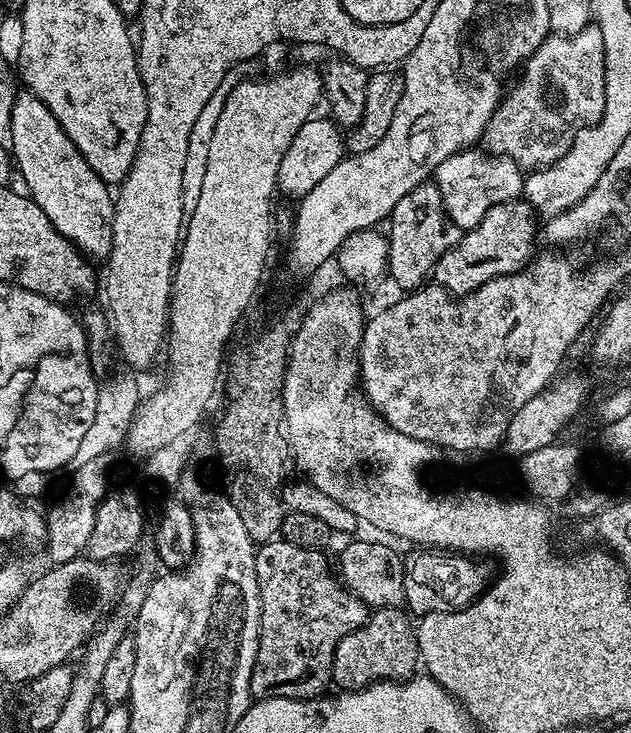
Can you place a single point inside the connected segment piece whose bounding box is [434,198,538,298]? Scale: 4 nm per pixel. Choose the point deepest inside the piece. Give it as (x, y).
(500, 243)

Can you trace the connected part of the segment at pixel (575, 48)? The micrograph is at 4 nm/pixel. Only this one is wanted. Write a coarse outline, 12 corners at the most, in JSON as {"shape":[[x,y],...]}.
{"shape":[[602,30],[548,35],[482,137],[550,168],[603,117]]}

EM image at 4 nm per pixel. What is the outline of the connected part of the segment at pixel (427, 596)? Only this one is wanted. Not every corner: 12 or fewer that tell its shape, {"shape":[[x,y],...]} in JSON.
{"shape":[[420,550],[404,573],[409,613],[466,608],[496,569],[480,556]]}

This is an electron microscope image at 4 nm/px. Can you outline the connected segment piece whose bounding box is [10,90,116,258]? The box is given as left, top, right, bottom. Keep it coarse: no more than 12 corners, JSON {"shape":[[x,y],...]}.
{"shape":[[12,101],[27,195],[85,257],[107,257],[116,209],[44,101]]}

